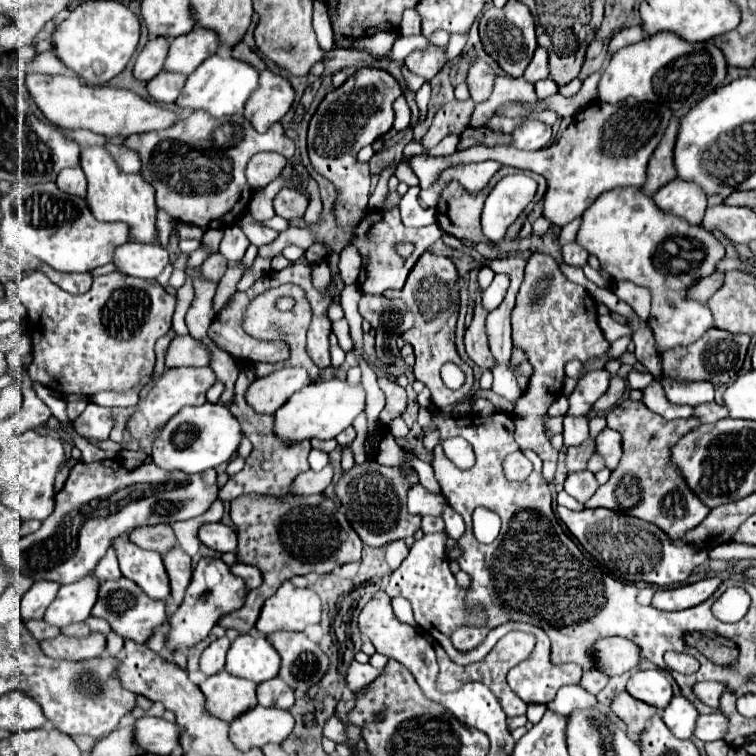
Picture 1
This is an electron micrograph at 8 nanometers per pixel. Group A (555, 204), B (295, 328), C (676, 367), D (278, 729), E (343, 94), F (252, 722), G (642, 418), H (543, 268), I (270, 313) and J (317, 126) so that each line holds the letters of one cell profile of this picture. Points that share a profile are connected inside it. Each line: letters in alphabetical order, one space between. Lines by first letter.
A
B I
C
D F
E J
G
H

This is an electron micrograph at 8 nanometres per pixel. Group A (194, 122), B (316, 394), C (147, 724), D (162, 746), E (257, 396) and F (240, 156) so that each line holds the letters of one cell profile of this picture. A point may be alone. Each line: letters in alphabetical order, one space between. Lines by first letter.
A F
B
C D
E

